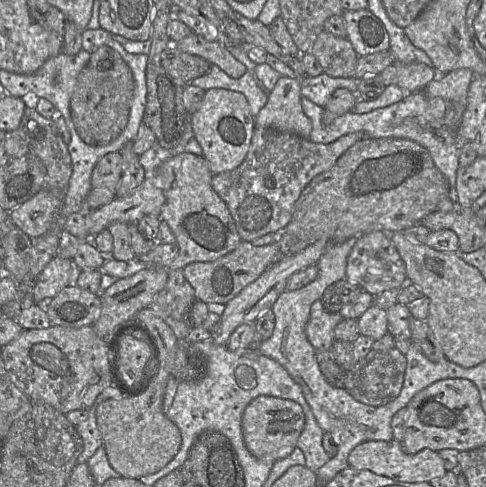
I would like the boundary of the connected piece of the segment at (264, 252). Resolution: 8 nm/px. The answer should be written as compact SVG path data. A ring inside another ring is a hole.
M279 235L277 240L264 246L242 240L234 250L214 261L189 263L182 269L183 274L198 300L206 304L226 304L281 257L280 246Z

